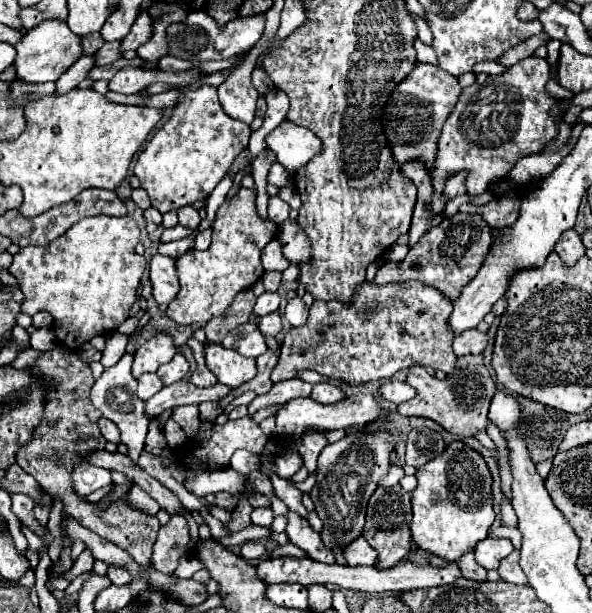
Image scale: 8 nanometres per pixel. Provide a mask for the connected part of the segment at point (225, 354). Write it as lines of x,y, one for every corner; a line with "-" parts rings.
216,343
206,347
206,365
228,387
238,387
256,375
256,359
246,359
234,349
224,349

